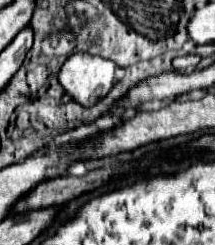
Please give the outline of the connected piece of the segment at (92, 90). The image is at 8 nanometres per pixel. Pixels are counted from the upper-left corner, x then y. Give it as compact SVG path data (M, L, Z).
M78 52L66 60L58 80L78 104L94 106L112 90L116 68L112 60Z

